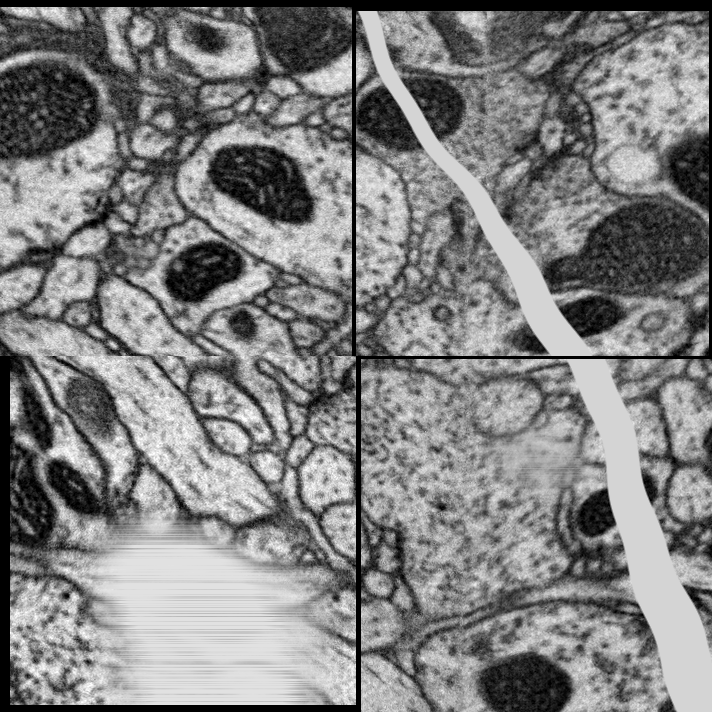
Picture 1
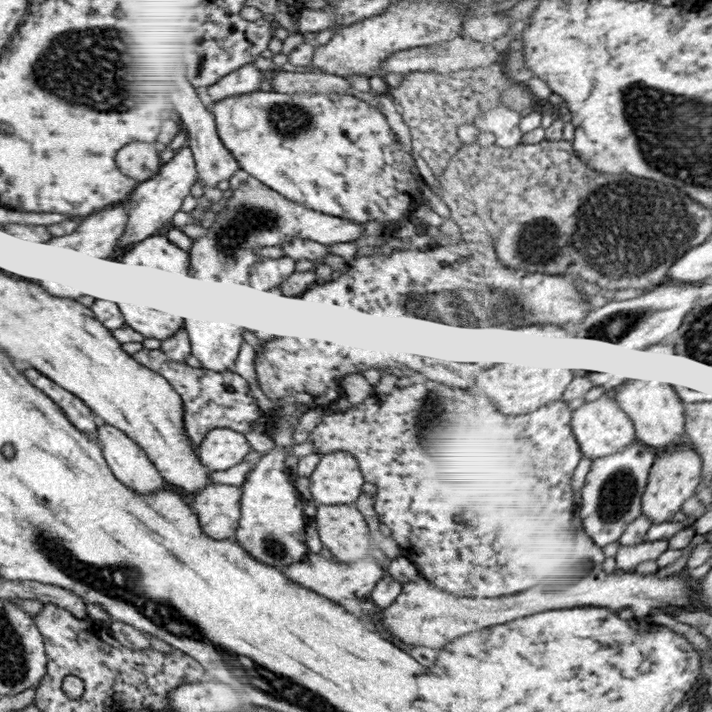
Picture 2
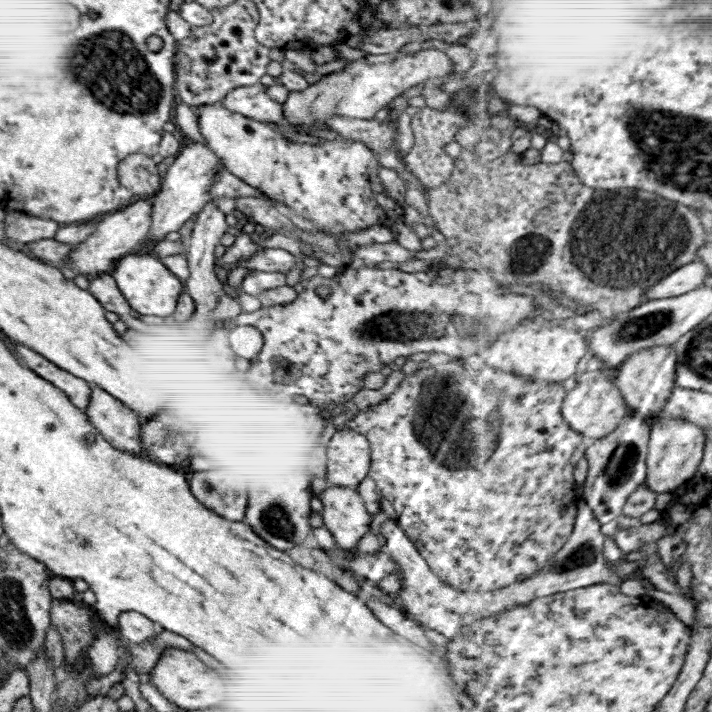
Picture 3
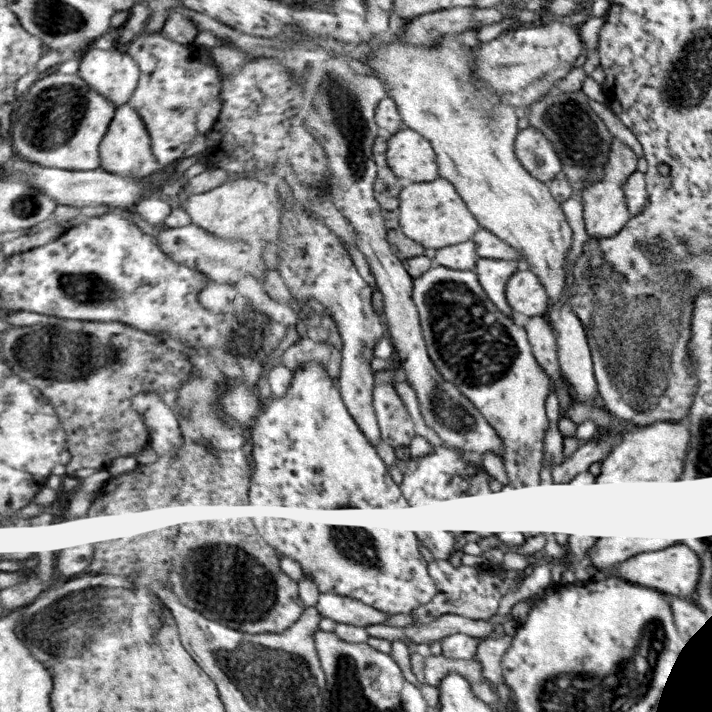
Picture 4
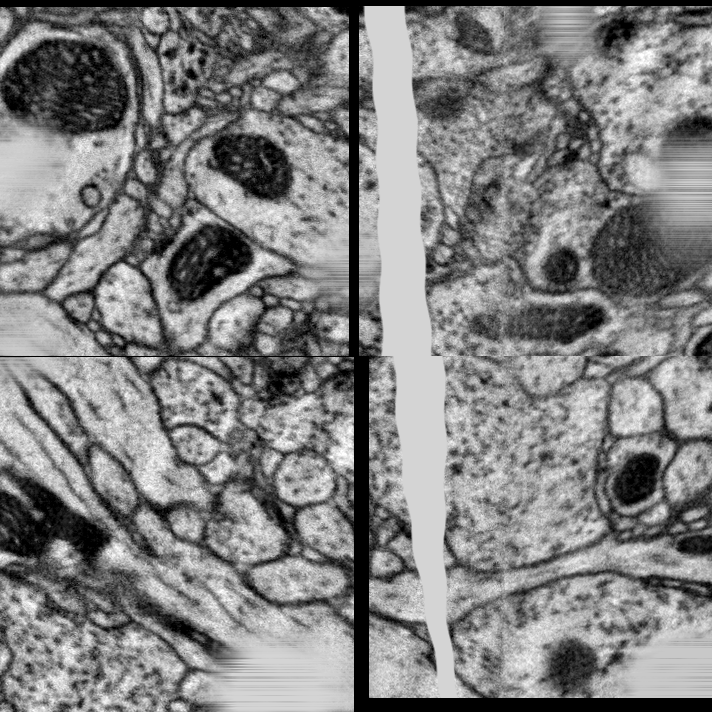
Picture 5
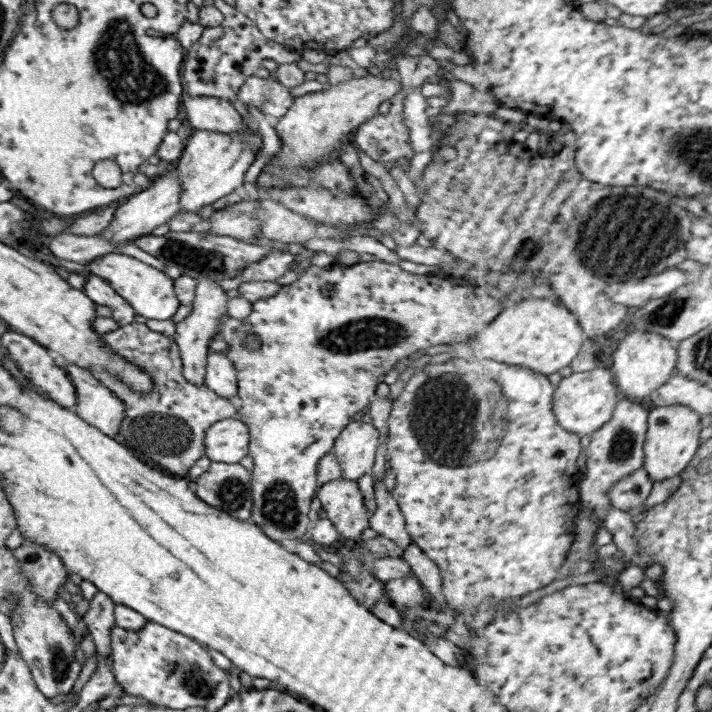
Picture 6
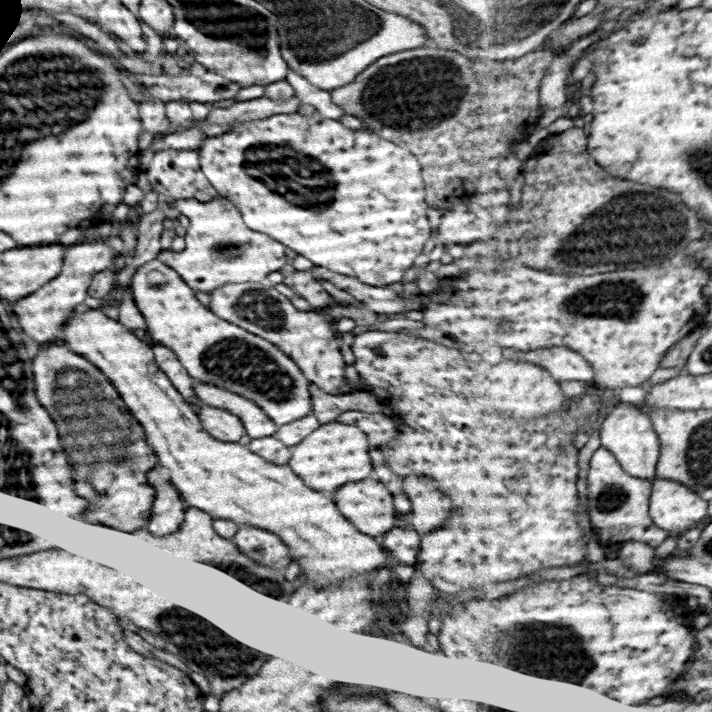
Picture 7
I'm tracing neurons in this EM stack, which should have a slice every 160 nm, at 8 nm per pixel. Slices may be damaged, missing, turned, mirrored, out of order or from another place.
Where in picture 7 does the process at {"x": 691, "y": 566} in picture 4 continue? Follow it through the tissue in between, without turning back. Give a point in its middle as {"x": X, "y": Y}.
{"x": 17, "y": 273}

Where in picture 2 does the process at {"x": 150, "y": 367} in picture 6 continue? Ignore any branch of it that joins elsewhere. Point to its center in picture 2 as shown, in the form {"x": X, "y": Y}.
{"x": 213, "y": 400}

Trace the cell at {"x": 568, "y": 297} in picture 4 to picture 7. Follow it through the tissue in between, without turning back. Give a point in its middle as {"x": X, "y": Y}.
{"x": 196, "y": 623}

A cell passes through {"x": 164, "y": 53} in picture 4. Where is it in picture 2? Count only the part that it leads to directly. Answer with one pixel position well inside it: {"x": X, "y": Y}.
{"x": 612, "y": 496}

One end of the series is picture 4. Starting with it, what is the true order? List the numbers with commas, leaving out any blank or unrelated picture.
4, 7, 1, 5, 2, 3, 6

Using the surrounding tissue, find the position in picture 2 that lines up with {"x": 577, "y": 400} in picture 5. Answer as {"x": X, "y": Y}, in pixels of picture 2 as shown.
{"x": 549, "y": 428}

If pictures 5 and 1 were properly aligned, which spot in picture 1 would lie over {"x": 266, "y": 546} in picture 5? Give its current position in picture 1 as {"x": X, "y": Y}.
{"x": 292, "y": 539}

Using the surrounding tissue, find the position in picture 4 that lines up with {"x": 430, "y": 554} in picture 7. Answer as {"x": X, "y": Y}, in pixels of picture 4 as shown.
{"x": 370, "y": 101}

